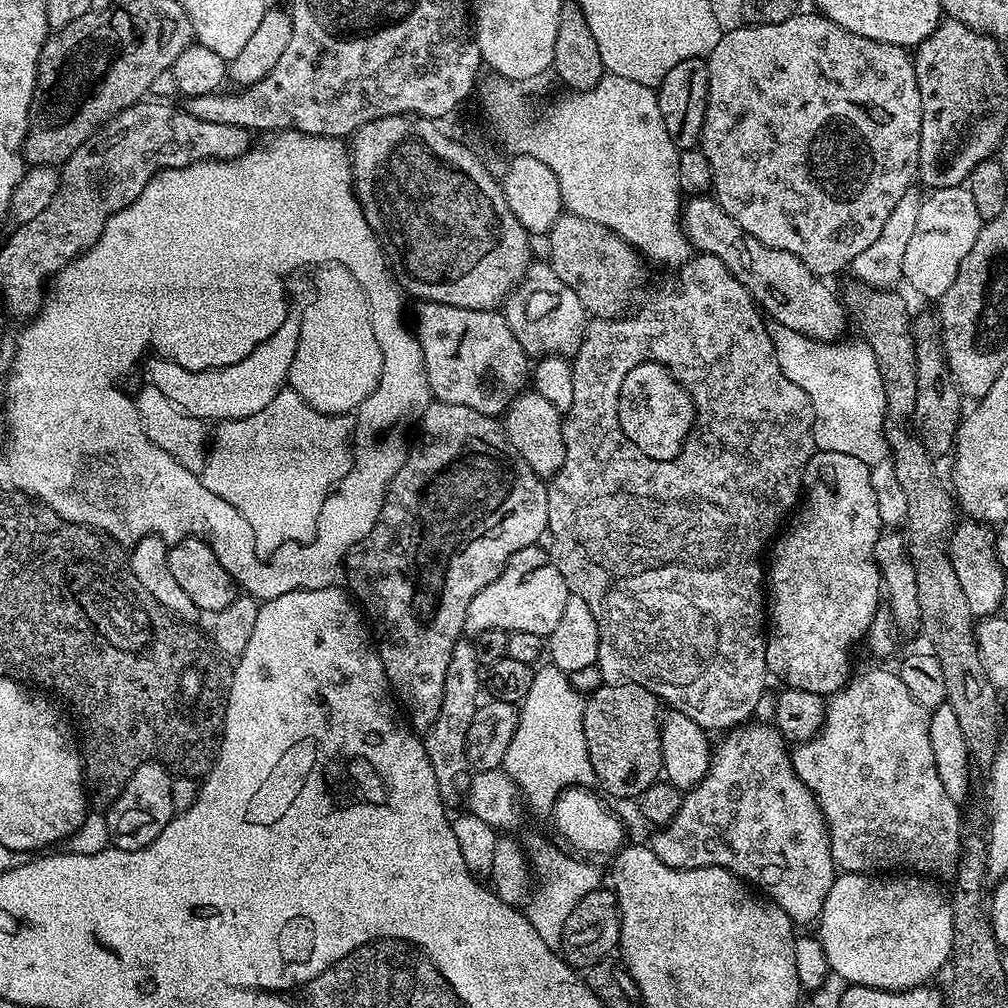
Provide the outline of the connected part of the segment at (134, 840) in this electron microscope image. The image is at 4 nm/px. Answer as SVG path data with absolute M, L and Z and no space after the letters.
M149 762L138 766L126 782L122 794L115 800L106 815L110 826L111 847L122 850L142 850L148 848L162 830L170 823L174 815L170 790L173 777L163 764Z

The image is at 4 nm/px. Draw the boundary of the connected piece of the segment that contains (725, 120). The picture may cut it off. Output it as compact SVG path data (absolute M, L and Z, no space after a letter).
M815 10L797 11L795 16L786 18L786 22L777 24L753 24L725 31L718 46L706 57L708 65L708 101L704 125L700 135L699 148L704 151L712 171L712 192L714 199L725 214L734 218L746 234L758 238L774 250L786 250L794 254L821 278L829 278L835 272L847 269L878 238L886 218L898 206L898 201L913 187L920 131L922 130L922 98L918 94L918 82L914 74L912 56L897 44L878 42L862 38L850 30L840 28L830 18Z

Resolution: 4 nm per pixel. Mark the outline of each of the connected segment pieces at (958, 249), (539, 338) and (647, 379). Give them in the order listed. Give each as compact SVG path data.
M967 187L938 188L928 195L932 196L923 197L918 210L918 224L914 226L914 234L902 257L902 280L918 295L936 302L946 294L946 290L950 290L950 286L954 286L958 266L962 266L962 258L970 254L970 246L974 246L974 238L978 238L982 221Z
M533 262L528 266L528 274L513 288L502 305L502 311L514 338L522 346L529 358L542 356L562 356L571 358L582 346L586 327L586 313L578 294L554 274L547 262Z
M639 364L626 374L618 394L618 422L622 434L646 458L672 460L682 450L696 422L696 407L690 394L660 364Z

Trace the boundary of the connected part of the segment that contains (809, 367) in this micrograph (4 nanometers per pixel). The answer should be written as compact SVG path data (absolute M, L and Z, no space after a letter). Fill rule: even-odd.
M775 322L768 324L768 333L774 342L774 350L778 358L778 366L782 366L782 374L786 374L790 382L802 386L802 390L806 390L814 406L812 437L816 448L822 452L850 454L850 458L858 458L869 466L885 459L889 455L888 443L884 437L886 390L882 382L882 374L878 370L878 358L874 358L874 350L870 350L868 343L863 338L855 338L856 340L844 338L839 342L815 340Z

